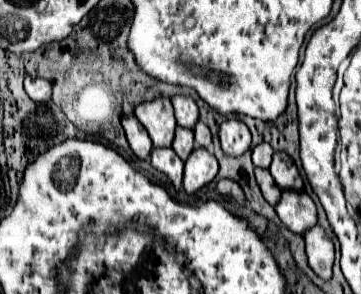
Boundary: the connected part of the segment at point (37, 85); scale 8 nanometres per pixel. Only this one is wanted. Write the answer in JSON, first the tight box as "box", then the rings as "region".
{"box":[25,75,51,101],"region":[[[25,75],[25,91],[33,101],[49,101],[51,99],[51,83],[41,77]]]}

